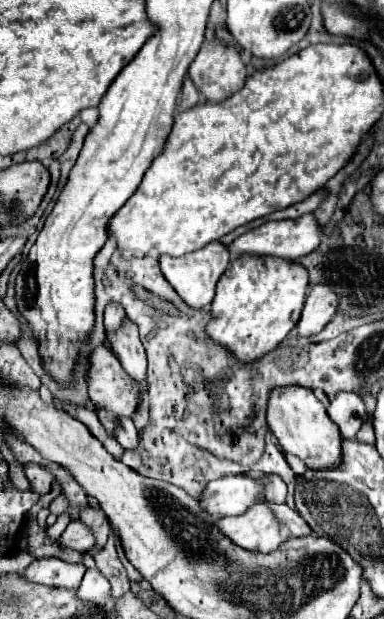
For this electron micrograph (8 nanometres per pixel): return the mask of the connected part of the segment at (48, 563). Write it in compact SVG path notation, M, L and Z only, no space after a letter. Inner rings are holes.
M42 557L36 559L24 573L28 581L50 585L50 587L66 587L66 589L78 589L78 583L84 577L86 567L82 563L66 563L56 557Z

